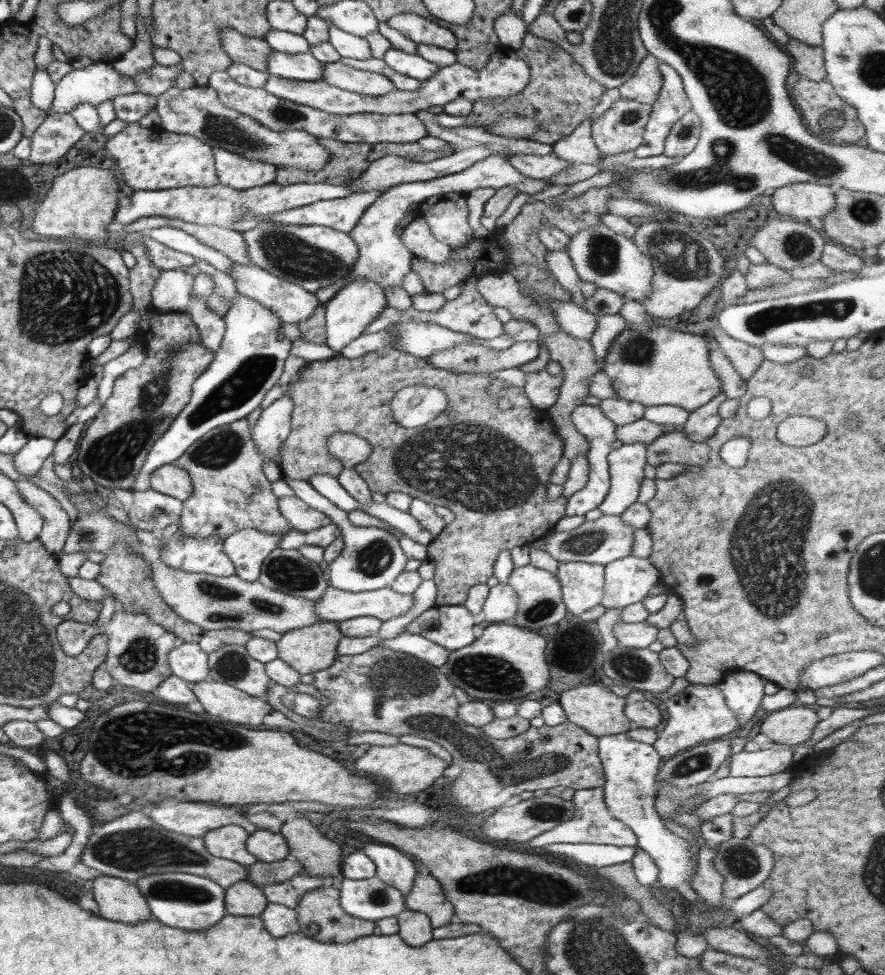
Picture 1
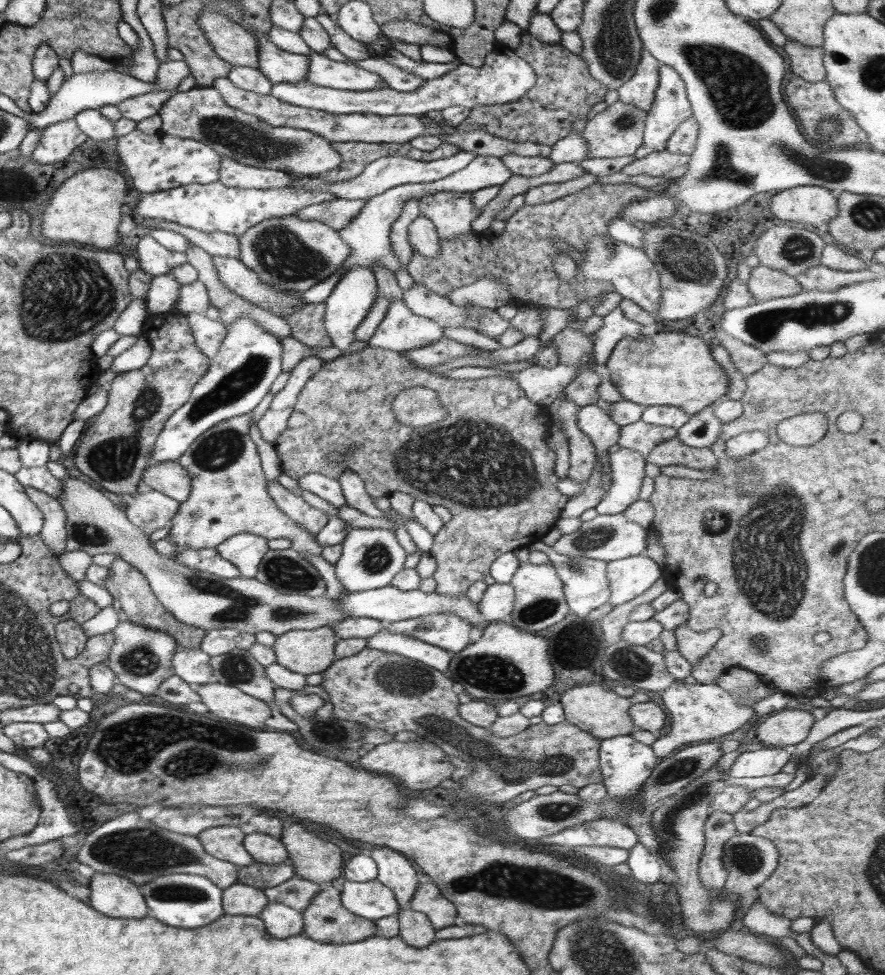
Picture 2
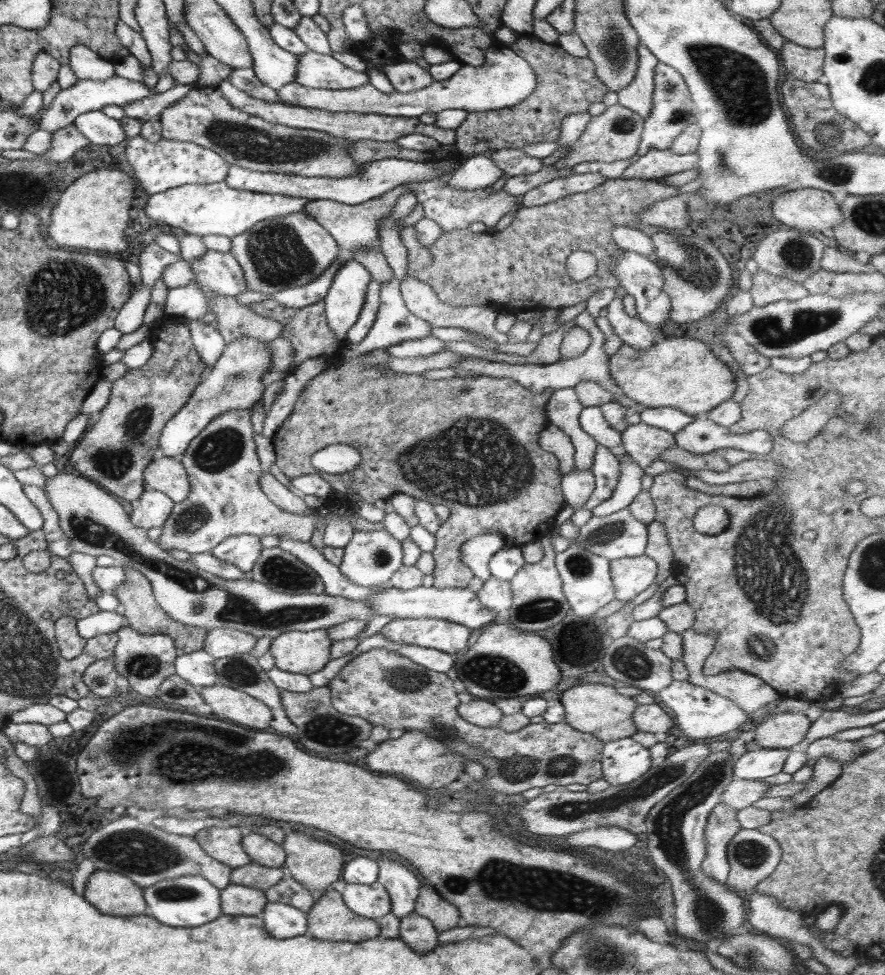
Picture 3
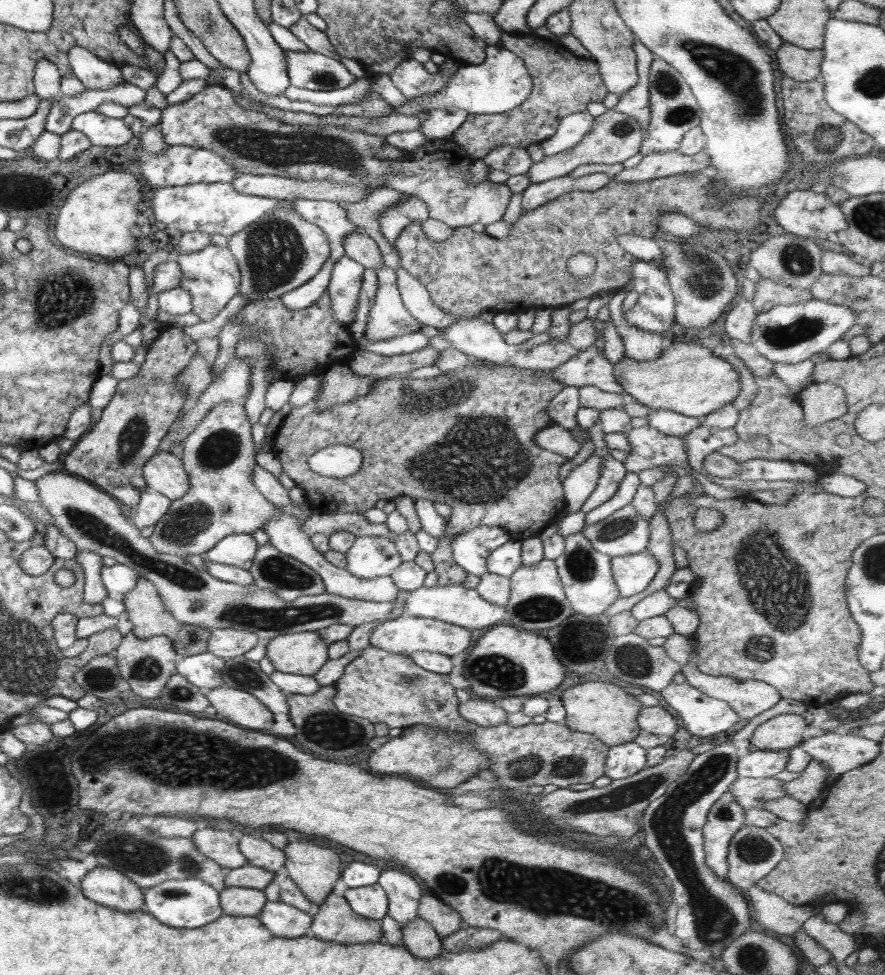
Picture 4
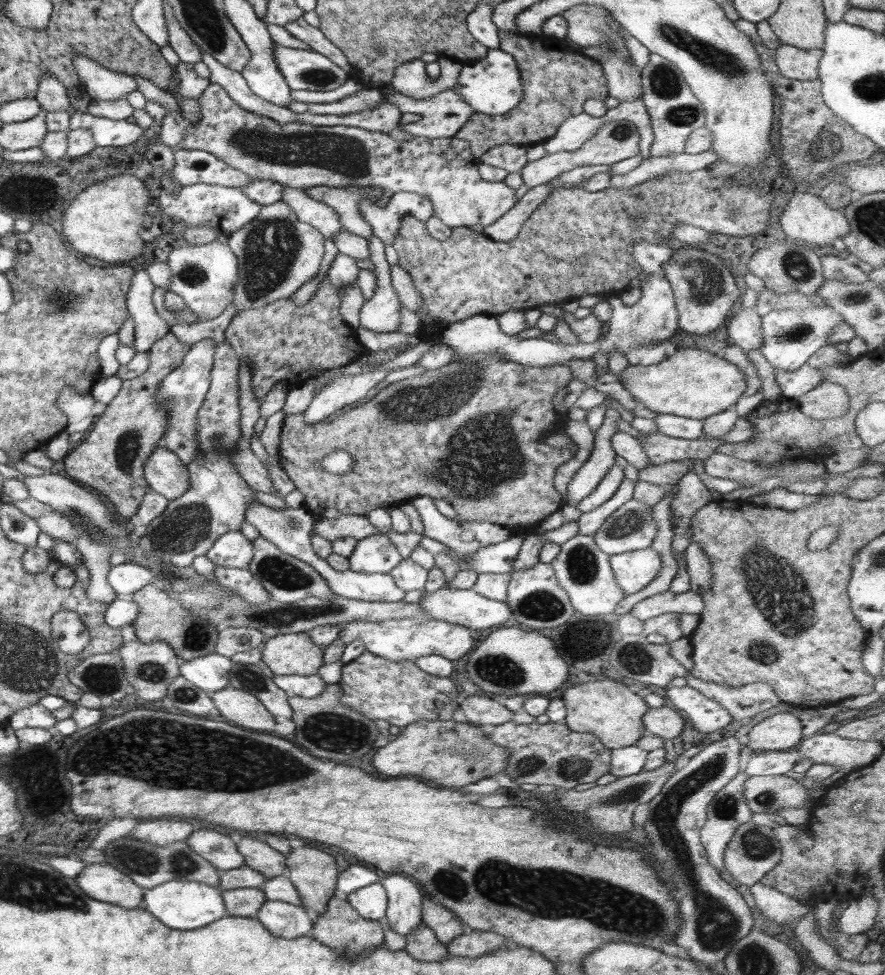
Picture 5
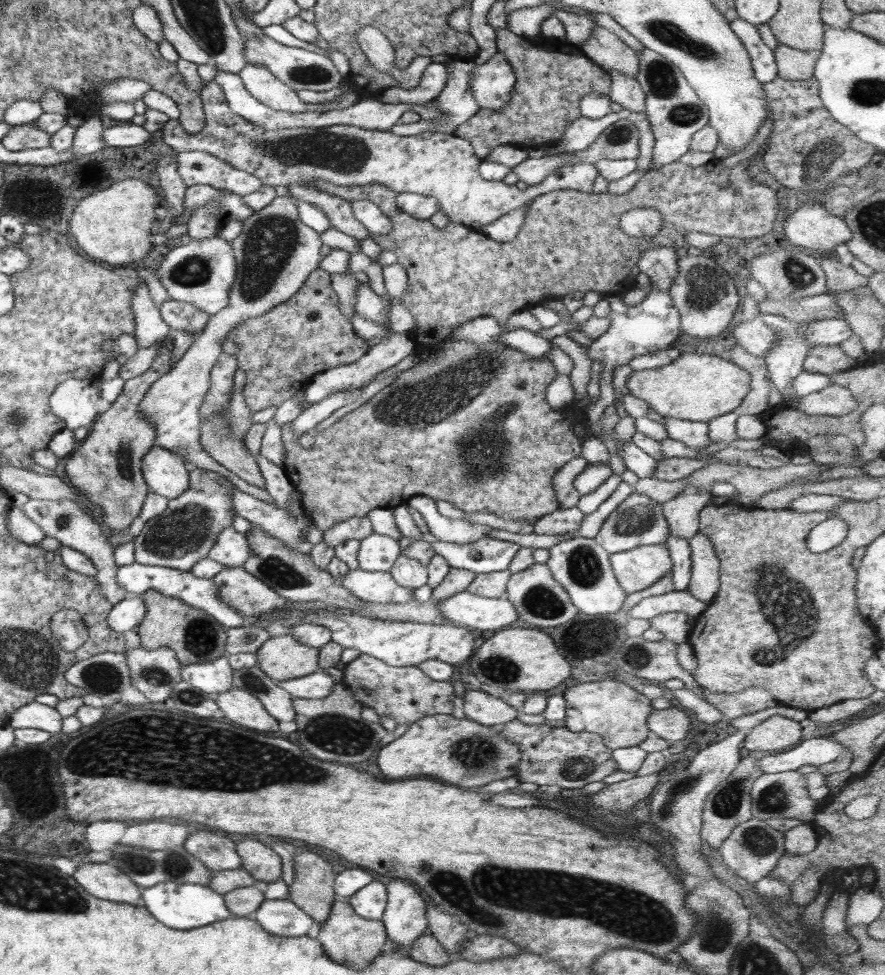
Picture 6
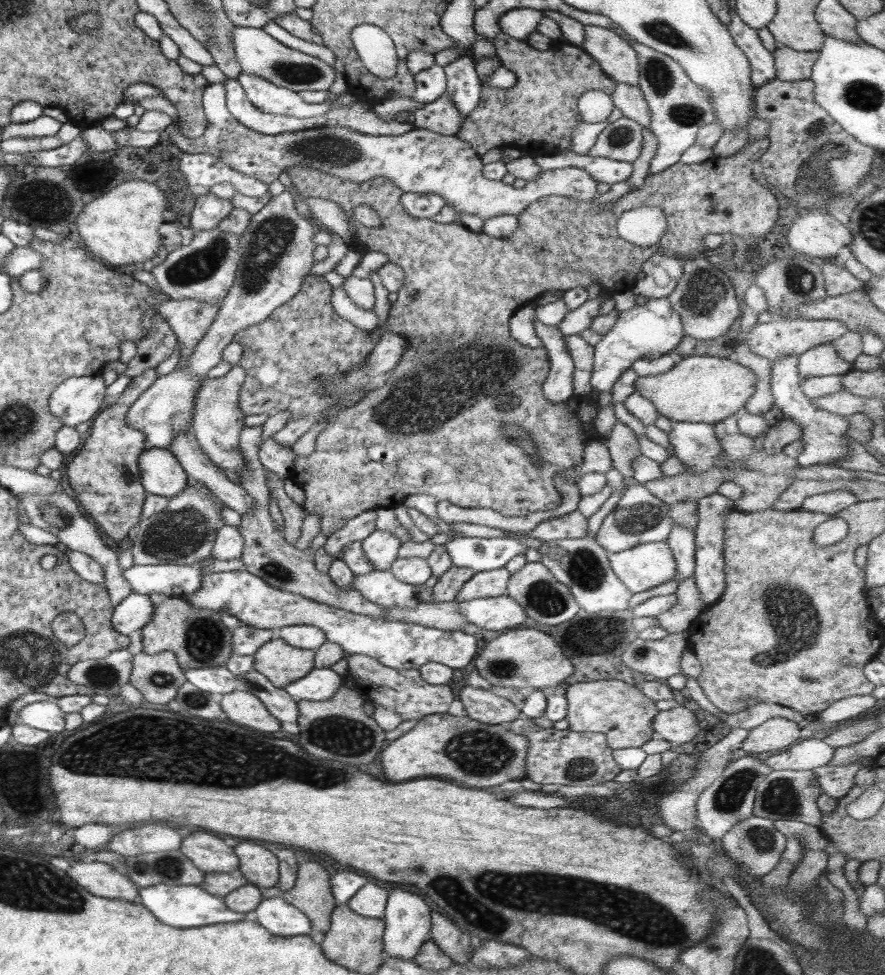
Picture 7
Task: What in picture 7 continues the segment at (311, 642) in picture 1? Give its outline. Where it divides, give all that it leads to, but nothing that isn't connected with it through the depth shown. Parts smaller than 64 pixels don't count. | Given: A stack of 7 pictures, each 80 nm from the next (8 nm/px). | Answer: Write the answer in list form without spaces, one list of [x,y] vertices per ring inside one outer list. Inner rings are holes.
[[[281,638],[265,642],[253,654],[253,668],[274,686],[283,687],[306,676],[315,666],[315,650],[294,648]]]

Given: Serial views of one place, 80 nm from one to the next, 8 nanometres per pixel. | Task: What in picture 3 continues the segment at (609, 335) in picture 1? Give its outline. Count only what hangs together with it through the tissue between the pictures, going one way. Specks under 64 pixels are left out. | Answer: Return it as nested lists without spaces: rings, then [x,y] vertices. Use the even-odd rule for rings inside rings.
[[[614,298],[607,307],[607,320],[614,334],[624,342],[632,353],[648,351],[654,345],[654,333],[649,325],[628,316],[623,310],[622,299]]]

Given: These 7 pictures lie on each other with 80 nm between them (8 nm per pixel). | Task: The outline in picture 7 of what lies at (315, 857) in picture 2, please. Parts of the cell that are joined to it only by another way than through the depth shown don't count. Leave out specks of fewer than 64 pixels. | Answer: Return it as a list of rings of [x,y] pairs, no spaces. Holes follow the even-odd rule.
[[[298,860],[295,885],[279,898],[296,906],[310,919],[311,928],[326,933],[336,906],[330,874],[312,860]]]

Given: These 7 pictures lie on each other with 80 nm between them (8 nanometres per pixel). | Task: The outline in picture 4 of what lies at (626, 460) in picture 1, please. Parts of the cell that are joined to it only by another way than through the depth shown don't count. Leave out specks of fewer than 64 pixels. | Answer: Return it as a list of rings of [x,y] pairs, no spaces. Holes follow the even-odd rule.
[[[627,472],[610,500],[607,500],[598,508],[594,508],[593,511],[585,513],[585,526],[596,524],[599,520],[604,520],[611,514],[614,514],[614,511],[624,508],[627,504],[631,504],[641,484],[642,482],[637,472]]]

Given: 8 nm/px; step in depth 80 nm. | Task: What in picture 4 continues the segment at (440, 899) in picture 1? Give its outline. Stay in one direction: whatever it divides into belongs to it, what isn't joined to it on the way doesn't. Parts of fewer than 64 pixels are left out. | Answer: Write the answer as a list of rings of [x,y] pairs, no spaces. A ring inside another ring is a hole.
[[[430,893],[421,896],[417,916],[427,920],[441,939],[454,934],[462,924],[462,919],[454,908]]]

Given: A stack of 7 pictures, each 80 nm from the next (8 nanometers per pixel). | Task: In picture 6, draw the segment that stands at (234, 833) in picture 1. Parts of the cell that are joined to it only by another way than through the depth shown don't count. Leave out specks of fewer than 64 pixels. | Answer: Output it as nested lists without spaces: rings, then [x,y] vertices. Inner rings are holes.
[[[194,832],[182,845],[213,872],[241,867],[242,859],[236,852],[235,842],[230,838],[220,838],[212,832]]]

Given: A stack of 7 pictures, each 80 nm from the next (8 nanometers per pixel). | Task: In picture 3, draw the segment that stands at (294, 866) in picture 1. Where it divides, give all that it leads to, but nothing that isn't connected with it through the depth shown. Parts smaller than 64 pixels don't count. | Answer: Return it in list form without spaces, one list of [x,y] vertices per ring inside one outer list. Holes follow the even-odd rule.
[[[251,862],[250,864],[233,868],[230,882],[265,891],[276,884],[280,885],[283,874],[286,872],[288,871],[284,867],[268,868]]]

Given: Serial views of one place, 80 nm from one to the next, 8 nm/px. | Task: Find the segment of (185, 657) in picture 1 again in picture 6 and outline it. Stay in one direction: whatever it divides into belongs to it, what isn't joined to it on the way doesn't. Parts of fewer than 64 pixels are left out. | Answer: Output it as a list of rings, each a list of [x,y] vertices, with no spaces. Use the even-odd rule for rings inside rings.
[[[224,655],[212,662],[182,665],[181,678],[204,692],[218,694],[233,687],[233,668]]]

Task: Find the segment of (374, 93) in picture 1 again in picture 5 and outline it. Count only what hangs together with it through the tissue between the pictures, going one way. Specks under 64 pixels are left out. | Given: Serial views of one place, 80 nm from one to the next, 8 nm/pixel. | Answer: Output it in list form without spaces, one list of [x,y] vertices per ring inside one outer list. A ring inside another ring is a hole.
[[[274,45],[274,60],[291,90],[329,91],[352,78],[323,54]]]

